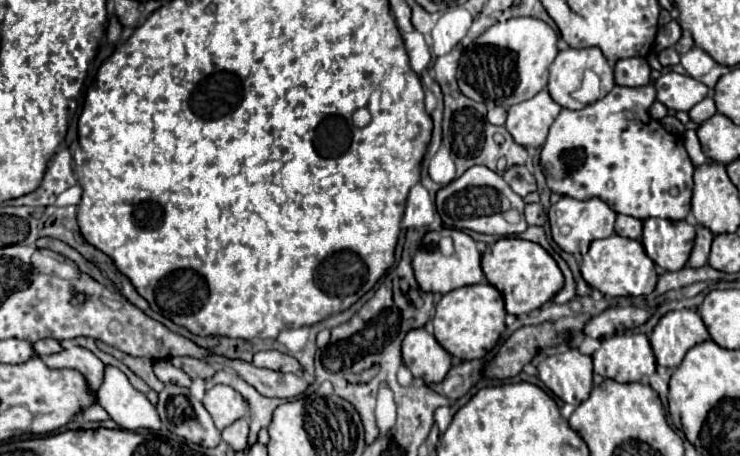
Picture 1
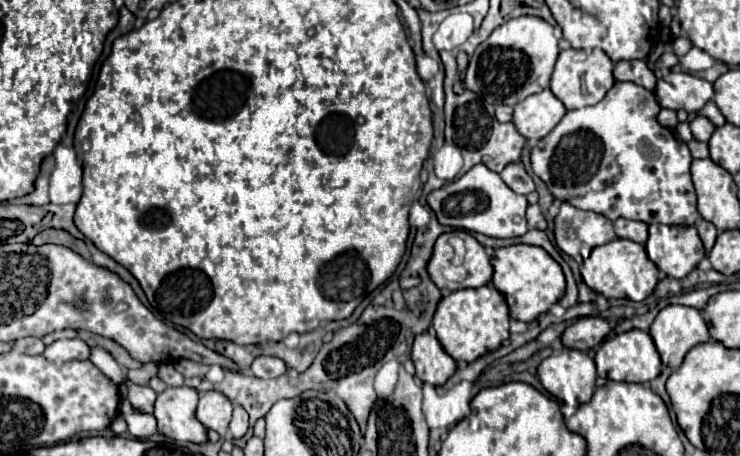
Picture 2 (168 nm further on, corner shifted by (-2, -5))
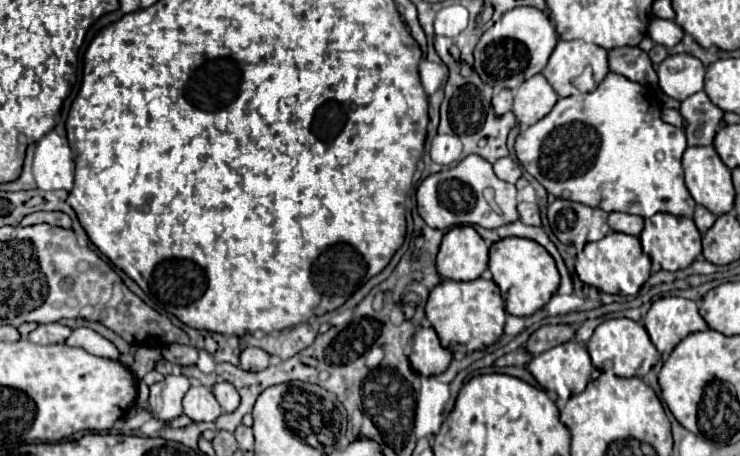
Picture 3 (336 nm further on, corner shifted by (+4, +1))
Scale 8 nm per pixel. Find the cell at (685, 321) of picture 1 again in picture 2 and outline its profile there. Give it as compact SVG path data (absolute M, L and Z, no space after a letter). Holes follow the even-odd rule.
M665 306L651 324L649 330L661 362L671 370L677 370L685 354L709 340L707 324L697 308L689 306Z

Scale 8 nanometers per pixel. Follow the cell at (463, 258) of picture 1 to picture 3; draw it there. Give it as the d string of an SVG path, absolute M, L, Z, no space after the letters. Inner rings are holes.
M473 226L451 228L437 254L437 270L447 280L475 280L487 270L489 248Z

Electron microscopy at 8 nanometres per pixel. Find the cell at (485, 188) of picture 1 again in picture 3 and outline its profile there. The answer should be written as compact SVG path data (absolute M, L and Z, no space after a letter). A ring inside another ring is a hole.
M477 154L463 158L453 168L443 168L441 172L427 176L417 188L417 210L431 228L439 230L449 230L453 226L471 226L471 224L483 228L499 228L519 220L515 184L499 180L493 172L493 166ZM487 186L495 188L495 198L491 204L483 198L483 190Z

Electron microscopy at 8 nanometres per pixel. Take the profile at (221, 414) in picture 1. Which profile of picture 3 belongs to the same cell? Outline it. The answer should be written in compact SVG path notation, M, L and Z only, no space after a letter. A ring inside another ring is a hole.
M189 378L191 388L183 396L183 412L193 422L215 422L221 416L221 406L213 398L212 386L205 387L199 378Z

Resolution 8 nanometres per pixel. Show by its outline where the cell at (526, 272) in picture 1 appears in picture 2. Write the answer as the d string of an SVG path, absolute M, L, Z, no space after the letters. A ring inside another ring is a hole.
M513 244L505 248L497 248L493 254L493 286L505 296L509 304L511 318L521 322L531 322L539 314L547 312L551 304L561 300L565 294L565 276L561 266L539 246Z

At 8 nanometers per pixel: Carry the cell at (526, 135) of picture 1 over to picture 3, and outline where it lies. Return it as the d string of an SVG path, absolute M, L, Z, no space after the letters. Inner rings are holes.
M535 74L533 78L525 80L515 90L515 102L513 102L513 114L519 124L531 126L533 122L541 120L549 110L555 106L559 96L551 88L551 84L545 80L543 74Z

